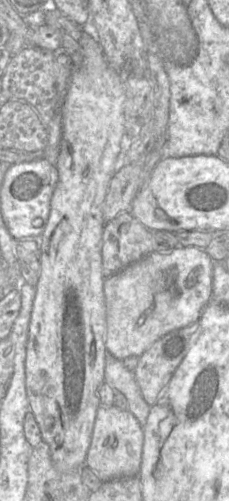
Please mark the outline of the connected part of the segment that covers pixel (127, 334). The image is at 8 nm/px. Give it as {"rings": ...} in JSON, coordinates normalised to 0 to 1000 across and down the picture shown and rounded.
{"rings":[[[782,491],[725,503],[664,503],[568,527],[450,565],[467,703],[520,719],[611,713],[729,665],[865,641],[886,617],[926,603],[930,519],[895,497]]]}

